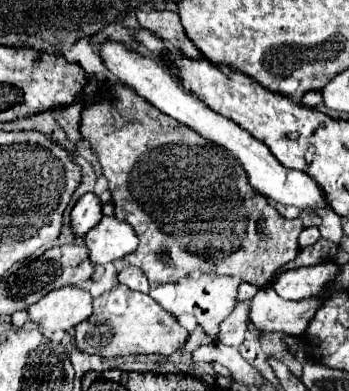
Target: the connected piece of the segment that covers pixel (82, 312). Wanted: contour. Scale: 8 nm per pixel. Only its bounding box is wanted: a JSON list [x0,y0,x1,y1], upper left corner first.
[28,287,92,331]

